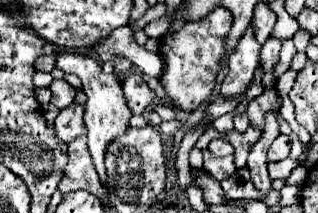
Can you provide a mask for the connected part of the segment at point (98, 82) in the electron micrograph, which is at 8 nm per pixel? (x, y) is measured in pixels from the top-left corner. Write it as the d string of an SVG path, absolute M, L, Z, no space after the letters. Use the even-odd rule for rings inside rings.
M67 51L57 53L55 67L65 73L75 73L83 83L83 91L87 95L87 103L85 103L85 127L87 127L87 137L89 137L87 143L89 143L89 151L91 151L95 169L101 177L101 183L105 185L105 165L103 165L105 145L113 137L119 137L121 133L125 133L125 129L129 127L129 117L131 117L127 101L121 93L121 83L113 73L105 73L101 69L99 61L95 61L93 57L89 57L85 53L67 53Z

